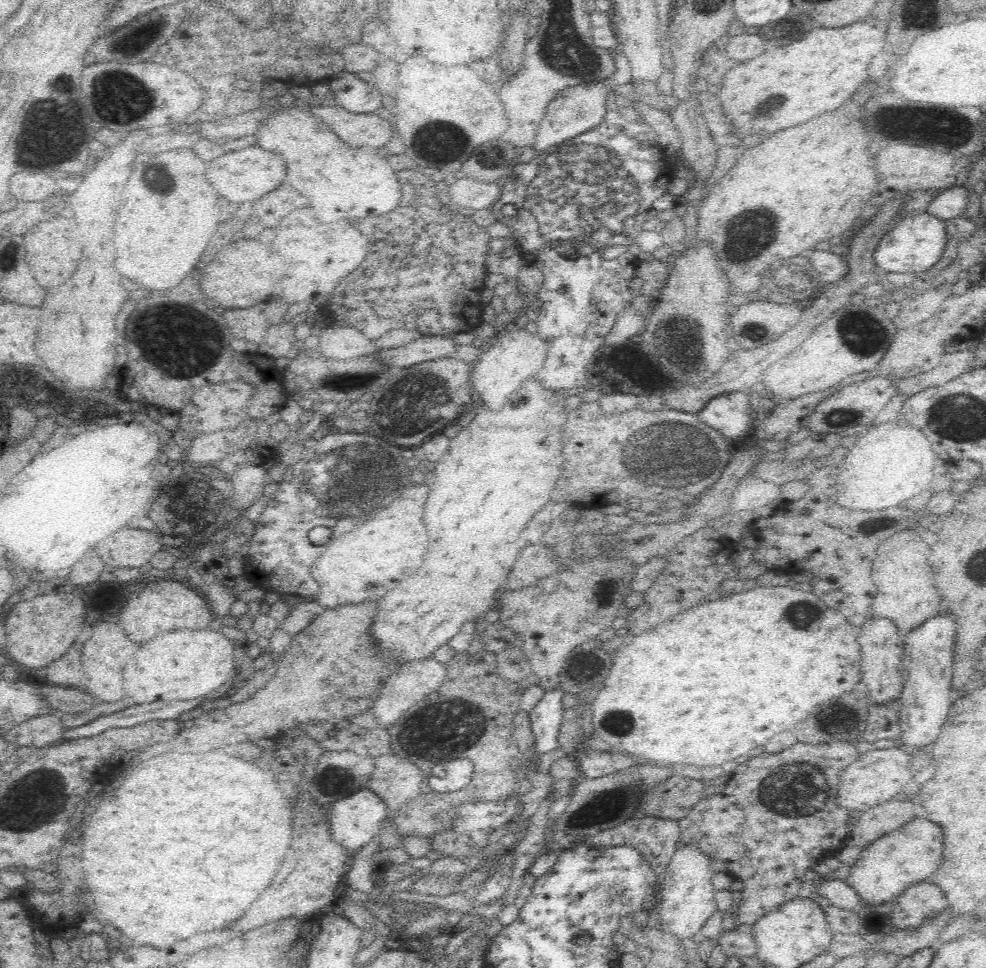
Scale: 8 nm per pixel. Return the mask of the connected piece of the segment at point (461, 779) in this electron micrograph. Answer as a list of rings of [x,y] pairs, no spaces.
[[[460,758],[434,766],[427,783],[430,790],[447,793],[468,786],[473,773],[473,761]]]

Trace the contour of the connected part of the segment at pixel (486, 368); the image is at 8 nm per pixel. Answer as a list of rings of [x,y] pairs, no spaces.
[[[521,322],[500,329],[492,342],[494,344],[490,346],[490,350],[480,356],[478,364],[472,370],[472,384],[474,384],[476,392],[482,396],[482,400],[486,400],[488,408],[502,408],[506,398],[512,392],[516,392],[526,378],[530,378],[542,370],[542,364],[548,356],[550,342],[542,340],[536,334],[530,334]]]

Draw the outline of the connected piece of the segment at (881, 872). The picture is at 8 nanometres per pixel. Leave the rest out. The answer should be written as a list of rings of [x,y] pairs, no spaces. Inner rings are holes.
[[[914,818],[906,826],[863,848],[861,858],[852,864],[850,872],[846,872],[843,879],[858,891],[863,906],[891,906],[899,894],[909,886],[928,880],[928,876],[936,872],[942,862],[942,852],[945,852],[944,837],[944,830],[938,824],[924,818]]]

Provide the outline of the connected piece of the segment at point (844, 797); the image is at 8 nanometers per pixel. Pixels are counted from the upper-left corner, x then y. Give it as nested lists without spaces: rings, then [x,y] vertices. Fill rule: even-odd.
[[[900,748],[872,749],[863,754],[860,760],[844,768],[840,774],[840,790],[838,790],[838,804],[842,808],[852,810],[868,810],[878,802],[894,798],[902,792],[902,788],[912,780],[910,774],[910,756]],[[884,790],[884,794],[882,794]]]

